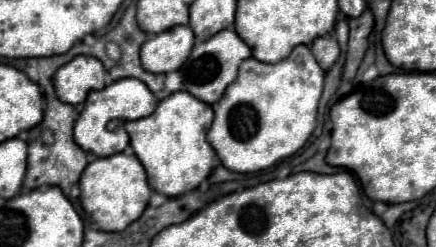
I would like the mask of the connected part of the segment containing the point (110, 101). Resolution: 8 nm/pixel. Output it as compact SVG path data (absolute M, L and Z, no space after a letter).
M137 78L117 80L103 90L89 92L89 96L85 100L85 108L75 124L75 132L73 132L75 140L77 140L77 144L81 144L81 148L85 148L87 152L93 152L95 156L119 154L129 144L129 134L123 130L123 124L127 120L145 118L145 116L153 114L155 106L157 106L157 98L141 80L137 80Z

